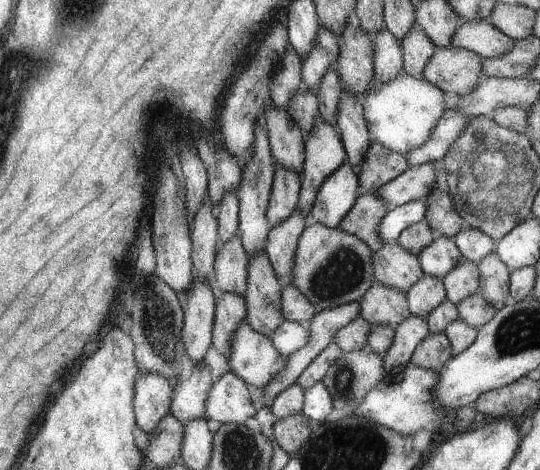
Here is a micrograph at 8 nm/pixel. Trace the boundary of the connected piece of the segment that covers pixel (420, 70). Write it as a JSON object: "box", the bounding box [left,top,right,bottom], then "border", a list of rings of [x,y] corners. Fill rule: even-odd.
{"box":[400,25,436,79],"border":[[[414,25],[410,33],[400,41],[400,47],[402,47],[402,59],[404,59],[403,71],[407,75],[424,79],[426,65],[436,51],[433,41]]]}

